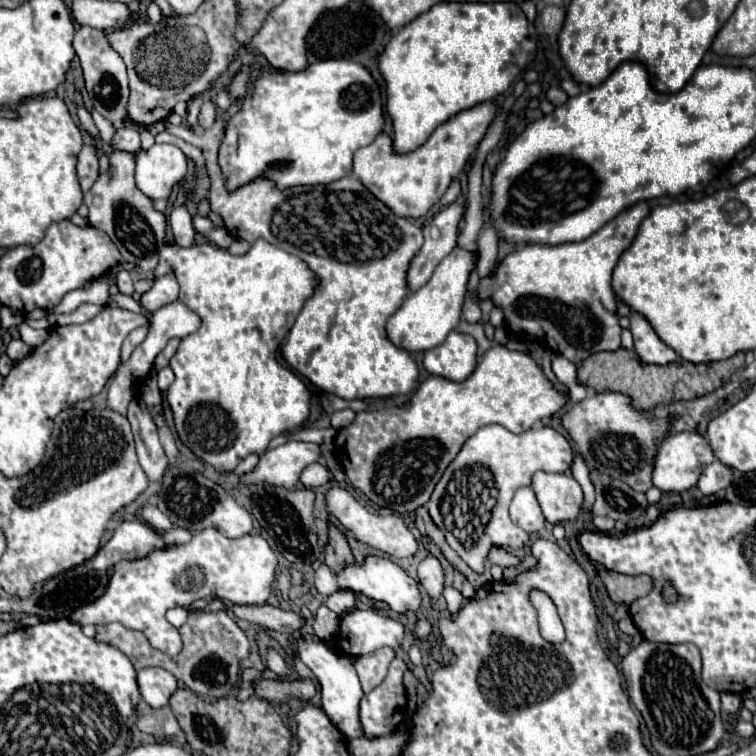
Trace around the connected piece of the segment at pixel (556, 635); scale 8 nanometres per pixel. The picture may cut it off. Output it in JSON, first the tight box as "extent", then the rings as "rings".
{"extent":[542,595,564,643],"rings":[[[542,595],[542,637],[548,643],[564,641],[564,627],[556,615],[556,605],[548,599],[548,595]]]}

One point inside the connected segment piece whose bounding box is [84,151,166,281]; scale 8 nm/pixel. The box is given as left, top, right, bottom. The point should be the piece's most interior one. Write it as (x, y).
(126, 215)

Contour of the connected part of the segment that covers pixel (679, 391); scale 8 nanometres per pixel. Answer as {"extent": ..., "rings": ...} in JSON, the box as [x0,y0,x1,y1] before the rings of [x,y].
{"extent":[578,351,744,411],"rings":[[[604,351],[600,355],[590,355],[584,359],[584,363],[578,367],[578,381],[586,387],[592,387],[594,391],[616,391],[624,393],[632,399],[632,407],[638,411],[650,411],[658,405],[668,405],[670,401],[680,399],[696,399],[702,395],[712,393],[714,389],[722,387],[734,371],[744,367],[744,353],[736,353],[734,357],[710,365],[694,365],[688,361],[670,363],[670,365],[648,365],[640,363],[638,355],[634,351]]]}

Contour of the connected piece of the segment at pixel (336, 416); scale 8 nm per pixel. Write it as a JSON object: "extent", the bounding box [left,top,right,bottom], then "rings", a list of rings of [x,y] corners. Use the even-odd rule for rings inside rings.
{"extent":[330,409,356,429],"rings":[[[342,409],[342,411],[332,413],[330,421],[332,421],[334,429],[344,429],[344,427],[348,427],[354,421],[354,417],[356,417],[356,413],[352,409]]]}

